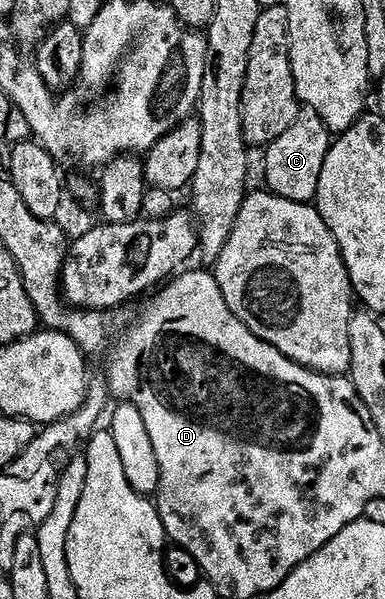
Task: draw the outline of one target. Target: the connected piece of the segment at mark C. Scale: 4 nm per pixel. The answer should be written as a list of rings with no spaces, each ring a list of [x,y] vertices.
[[[302,109],[295,117],[291,129],[283,133],[274,143],[264,148],[265,183],[264,186],[274,195],[287,201],[312,204],[317,198],[319,173],[323,173],[323,161],[327,161],[331,133],[319,117],[319,113]]]

